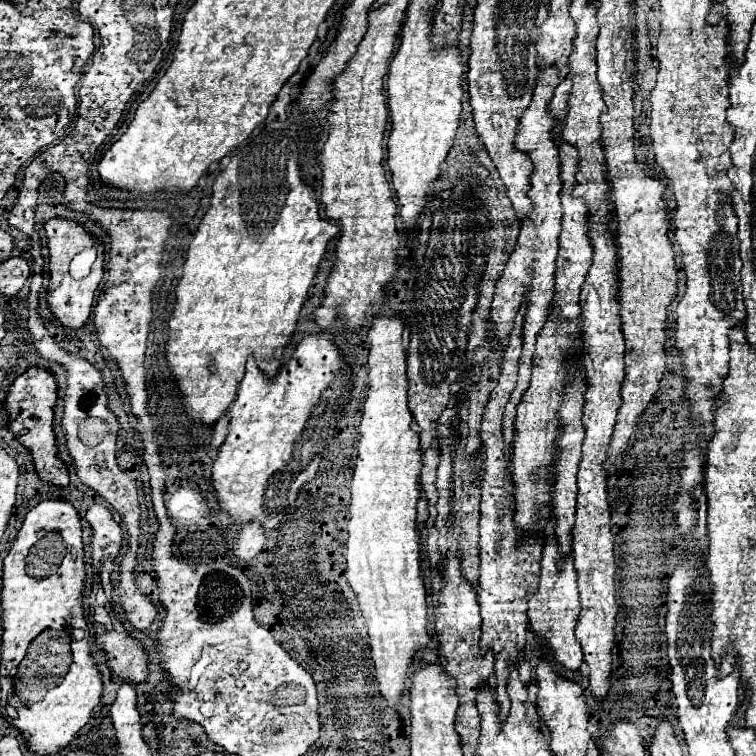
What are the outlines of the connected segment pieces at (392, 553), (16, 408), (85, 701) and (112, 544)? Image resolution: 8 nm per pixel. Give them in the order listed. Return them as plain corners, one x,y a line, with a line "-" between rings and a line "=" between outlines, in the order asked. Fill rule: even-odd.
370,317
372,325
366,333
370,345
368,355
368,395
362,411
362,423
358,427
358,459
352,479
352,503
348,521
348,551
346,551
346,577
356,589
360,609
368,625
368,643
376,667
376,679
380,683
382,697
394,705
404,691
406,669
414,653
428,643
428,607
426,587
420,565
420,531
418,531
418,499
420,499
420,473
422,473
422,445
418,433
412,431
412,411
408,407
408,375
406,375
406,347
404,347
404,321
394,317
=
30,367
26,373
18,375
18,379
12,383
6,395
6,411
10,413
10,429
16,433
22,445
26,445
32,451
36,471
40,479
66,487
70,483
68,467
58,457
58,443
54,435
54,409
58,401
58,381
56,375
46,367
=
88,639
73,640
71,643
72,663
68,673
62,677
58,685
48,689
44,697
32,705
24,705
22,701
16,705
18,717
12,719
12,725
22,731
26,743
32,751
48,755
66,747
74,735
86,725
92,709
98,705
102,695
102,675
98,671
96,659
88,650
=
90,505
86,513
86,521
92,525
94,535
92,535
92,563
98,570
98,582
102,589
113,590
112,573
116,569
116,557
122,551
122,539
124,531
120,523
112,517
110,509
104,505
-
98,561
102,561
102,566
98,567

